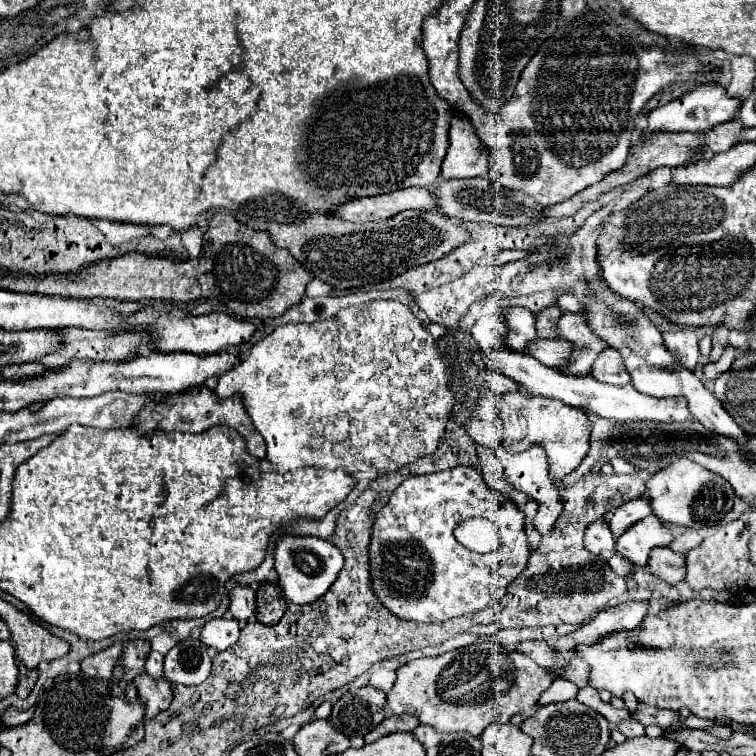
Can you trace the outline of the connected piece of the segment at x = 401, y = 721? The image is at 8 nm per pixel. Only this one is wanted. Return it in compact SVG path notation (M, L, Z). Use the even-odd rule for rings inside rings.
M403 714L403 716L389 716L385 718L377 728L373 728L367 736L365 742L375 742L381 736L393 734L393 732L411 732L415 726L419 726L419 720L411 714Z

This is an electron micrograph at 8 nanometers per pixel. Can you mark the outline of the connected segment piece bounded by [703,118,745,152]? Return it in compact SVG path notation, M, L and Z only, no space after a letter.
M739 118L731 120L729 124L717 124L709 132L703 134L705 136L705 146L711 148L713 152L725 152L725 150L729 150L733 146L737 134L743 132L743 130L745 128L743 128Z

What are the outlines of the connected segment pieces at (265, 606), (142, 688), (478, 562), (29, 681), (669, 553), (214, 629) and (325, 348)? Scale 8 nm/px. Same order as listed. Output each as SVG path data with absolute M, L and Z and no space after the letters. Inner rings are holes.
M263 582L257 590L257 610L255 616L261 624L277 624L287 610L287 600L277 582Z
M141 674L133 682L137 686L141 704L145 706L145 720L155 718L159 712L169 708L173 700L173 690L169 680L151 680L147 674Z
M457 466L457 468L453 468L453 470L441 470L441 472L435 472L435 474L409 476L409 478L403 480L403 484L391 494L387 506L385 506L383 510L379 510L377 516L375 516L375 520L373 520L373 526L371 526L371 542L369 542L371 588L373 588L373 594L377 596L377 600L379 600L385 608L389 608L389 612L391 612L395 618L407 620L407 622L435 624L435 622L451 620L451 618L455 618L455 616L479 612L479 610L483 610L483 608L495 604L495 602L499 602L499 600L507 594L507 590L505 590L503 594L499 594L501 584L511 584L511 582L525 570L527 558L529 558L529 548L527 548L525 540L527 540L527 536L525 536L525 514L515 506L515 502L513 502L509 496L505 496L505 494L501 494L501 492L497 492L497 490L493 490L493 488L489 488L489 486L483 482L481 474L479 474L475 468L471 468L471 466ZM467 518L487 518L487 520L491 520L491 522L497 526L497 536L499 536L499 540L501 540L501 546L499 546L495 552L489 552L489 554L477 554L477 552L467 550L463 544L459 544L459 542L455 540L455 536L453 536L453 530L455 530L463 520L467 520Z
M25 664L19 666L19 686L17 686L15 694L17 694L19 698L27 698L29 692L33 690L35 682L37 682L37 676L39 676L37 670L29 670Z
M653 548L647 568L663 582L675 586L685 578L685 554L677 554L671 548Z
M215 618L215 620L209 620L205 626L203 626L203 632L201 632L201 640L209 646L209 648L215 648L217 652L221 650L227 650L229 646L235 644L235 640L239 640L239 622L235 618Z
M369 310L369 314L365 318L357 320L357 324L353 318L351 328L349 328L349 318L347 318L347 332L345 332L341 314L339 314L339 320L335 316L335 320L329 318L329 320L321 320L321 322L313 322L313 324L293 324L293 322L281 324L279 328L273 330L273 334L269 334L265 340L257 342L249 350L249 354L245 354L241 364L237 364L233 370L229 370L227 374L223 374L217 380L215 394L219 398L231 398L237 392L243 396L247 414L251 416L257 432L267 442L267 460L283 470L315 466L315 468L341 468L345 474L349 472L351 476L355 476L357 472L375 472L377 476L383 476L383 474L389 474L405 464L411 464L411 462L435 452L435 448L439 446L439 438L445 434L449 410L455 406L455 394L451 394L451 390L449 390L451 380L449 380L447 368L449 368L449 364L443 358L443 350L437 346L437 340L429 332L375 332L375 312Z

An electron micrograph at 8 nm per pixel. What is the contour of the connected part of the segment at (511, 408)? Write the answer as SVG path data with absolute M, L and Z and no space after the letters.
M511 392L499 396L497 416L503 432L501 446L507 452L523 452L539 444L549 456L549 476L555 484L561 484L561 478L573 472L589 450L591 422L585 408L573 408L563 402L547 402L547 398L525 398L521 392Z

